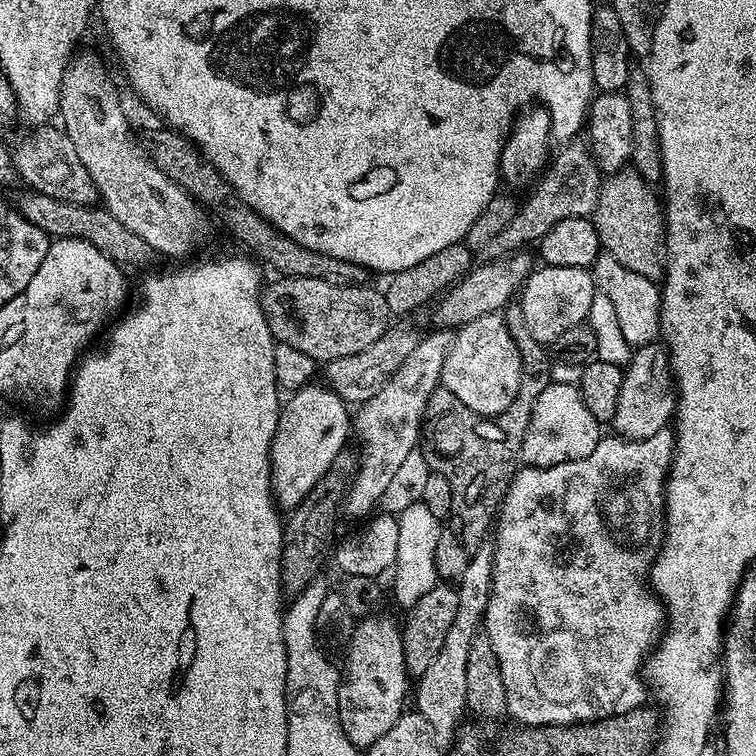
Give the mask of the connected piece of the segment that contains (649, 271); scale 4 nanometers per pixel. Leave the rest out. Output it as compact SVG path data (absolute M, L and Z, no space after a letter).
M632 166L611 173L601 183L600 197L591 214L592 225L598 230L603 249L610 253L626 270L659 281L666 271L668 242L666 221L661 201L653 189Z

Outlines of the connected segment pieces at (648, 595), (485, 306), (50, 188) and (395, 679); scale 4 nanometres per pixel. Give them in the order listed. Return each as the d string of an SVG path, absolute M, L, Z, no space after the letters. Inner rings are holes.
M671 427L658 430L658 434L650 434L650 438L641 440L626 440L623 436L608 434L600 439L594 450L590 450L590 454L586 454L586 458L562 462L549 468L524 466L508 483L508 491L498 509L498 523L494 528L496 540L492 550L492 593L482 632L488 637L498 658L502 686L506 692L507 715L513 716L517 725L545 728L551 724L591 724L594 720L624 716L645 703L646 680L642 669L666 628L666 609L650 587L648 571L652 569L656 553L664 541L664 485L668 483L668 467L672 464L674 449L676 437Z
M517 250L501 260L485 260L477 263L460 283L453 284L439 297L435 305L436 313L432 316L433 322L436 323L433 325L440 330L459 330L478 318L503 313L523 289L528 275L534 271L534 263L532 264L531 258L526 253L527 251Z
M37 127L17 148L11 149L12 161L20 171L20 179L31 191L41 192L50 198L58 198L68 204L91 205L98 196L95 184L63 127L52 127Z
M373 614L363 617L353 627L346 645L348 653L342 664L342 679L338 694L340 725L348 740L361 750L367 750L405 711L404 699L410 696L410 677L402 654L401 625L388 616Z

